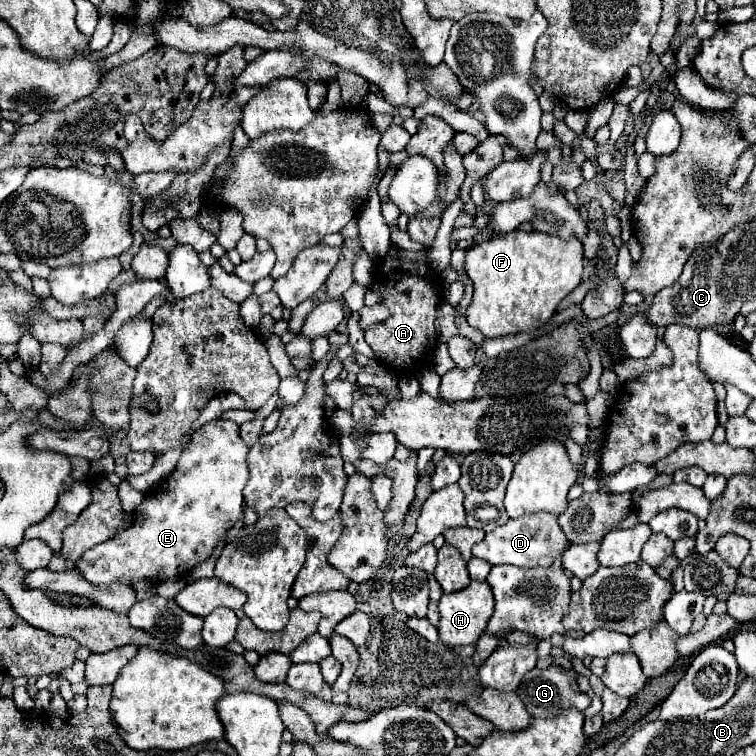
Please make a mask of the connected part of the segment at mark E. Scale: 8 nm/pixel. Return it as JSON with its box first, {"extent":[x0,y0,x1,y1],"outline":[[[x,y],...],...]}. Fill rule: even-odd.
{"extent":[78,419,248,587],"outline":[[[216,419],[202,425],[198,431],[192,433],[188,447],[182,451],[174,473],[164,479],[156,489],[152,489],[144,503],[134,511],[134,523],[122,531],[118,537],[98,543],[88,549],[82,559],[78,561],[78,571],[96,587],[108,587],[112,583],[132,585],[136,581],[150,581],[162,583],[172,577],[182,577],[196,565],[204,563],[220,539],[226,535],[230,527],[244,515],[244,497],[242,489],[248,483],[248,445],[242,441],[238,433],[238,425],[234,421]]]}

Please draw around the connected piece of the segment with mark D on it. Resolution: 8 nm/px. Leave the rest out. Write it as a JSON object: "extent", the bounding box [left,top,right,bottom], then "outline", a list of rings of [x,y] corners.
{"extent":[472,513,566,569],"outline":[[[550,513],[524,515],[522,519],[510,519],[502,527],[486,533],[486,537],[472,549],[472,555],[488,561],[490,565],[516,565],[522,569],[550,567],[554,559],[566,549],[566,535],[558,525],[558,517]]]}

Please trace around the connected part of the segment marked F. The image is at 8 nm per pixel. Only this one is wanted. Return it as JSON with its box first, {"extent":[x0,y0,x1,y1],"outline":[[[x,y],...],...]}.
{"extent":[464,231,584,337],"outline":[[[512,231],[502,237],[476,243],[466,251],[464,267],[474,283],[472,303],[466,313],[468,325],[484,337],[532,333],[546,325],[560,301],[582,281],[584,249],[578,239],[560,239],[546,233]]]}

